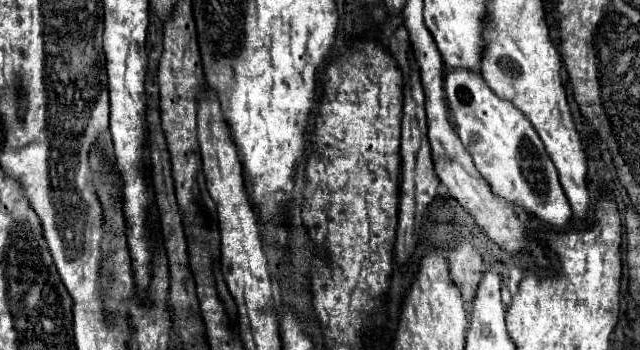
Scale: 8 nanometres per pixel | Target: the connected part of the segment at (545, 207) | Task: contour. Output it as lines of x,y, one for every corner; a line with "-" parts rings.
452,68
444,78
444,90
458,136
470,152
480,174
490,182
492,190
536,214
552,226
564,226
572,212
568,198
558,182
558,172
544,150
544,144
528,118
516,106
492,92
478,72
468,68

